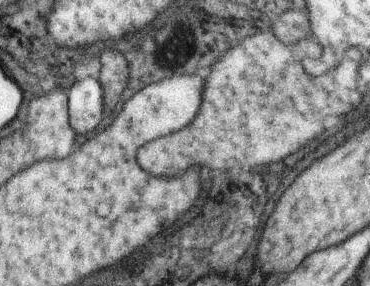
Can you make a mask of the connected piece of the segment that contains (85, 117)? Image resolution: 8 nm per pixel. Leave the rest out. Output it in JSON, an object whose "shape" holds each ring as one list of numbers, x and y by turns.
{"shape":[[87,76,84,80,76,81,69,92,70,124,81,136,89,134,103,118,105,92,101,92,101,82]]}

